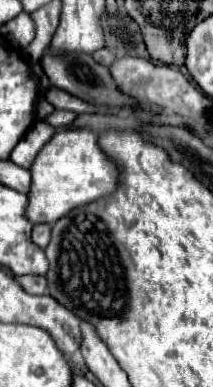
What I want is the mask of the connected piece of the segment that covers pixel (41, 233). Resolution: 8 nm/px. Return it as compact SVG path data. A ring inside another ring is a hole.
M35 224L33 226L33 242L37 242L39 248L45 248L51 238L51 224Z

